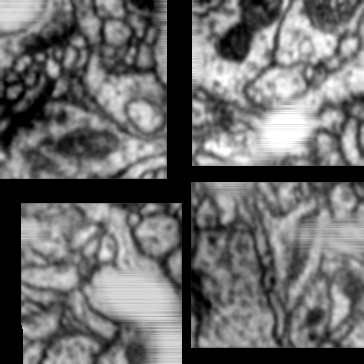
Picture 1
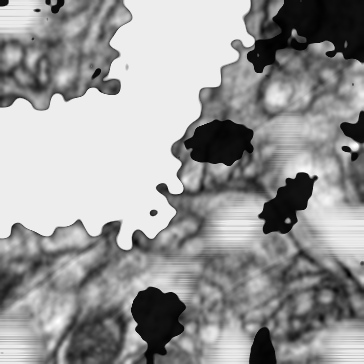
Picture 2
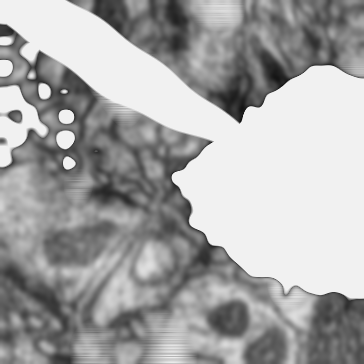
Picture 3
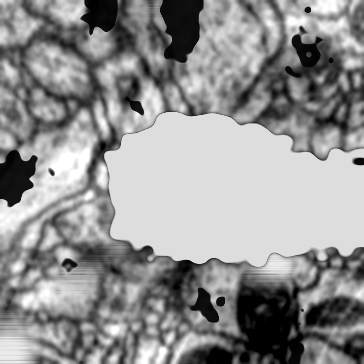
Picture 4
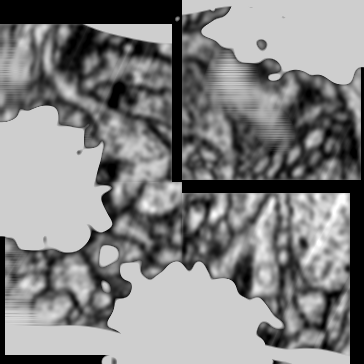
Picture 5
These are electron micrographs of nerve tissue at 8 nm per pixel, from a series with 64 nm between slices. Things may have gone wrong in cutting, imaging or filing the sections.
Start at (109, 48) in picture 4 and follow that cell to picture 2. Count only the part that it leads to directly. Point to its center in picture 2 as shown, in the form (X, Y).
(288, 60)

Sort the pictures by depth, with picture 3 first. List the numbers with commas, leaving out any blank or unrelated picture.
3, 1, 5, 2, 4

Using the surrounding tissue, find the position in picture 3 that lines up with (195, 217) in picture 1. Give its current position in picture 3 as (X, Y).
(159, 138)

